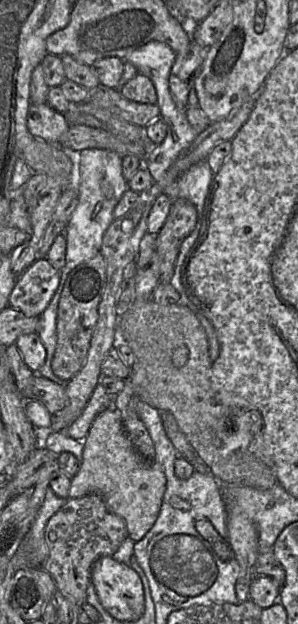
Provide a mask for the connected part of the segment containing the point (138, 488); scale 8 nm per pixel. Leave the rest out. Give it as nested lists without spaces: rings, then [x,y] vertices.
[[[105,410],[99,414],[93,421],[83,444],[84,450],[80,459],[80,468],[76,475],[71,478],[68,499],[80,498],[87,494],[100,495],[108,509],[125,521],[128,539],[135,542],[141,540],[154,526],[163,504],[167,479],[162,465],[155,459],[143,458],[137,452],[125,432],[118,410]]]

